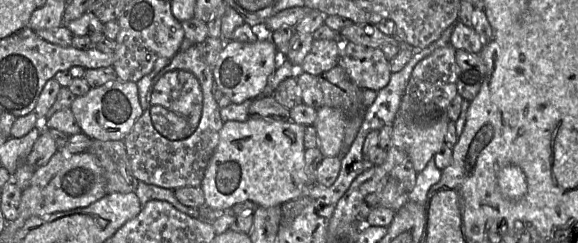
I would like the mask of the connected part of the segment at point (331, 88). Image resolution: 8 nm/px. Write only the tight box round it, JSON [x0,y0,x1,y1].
[317,64,367,158]

